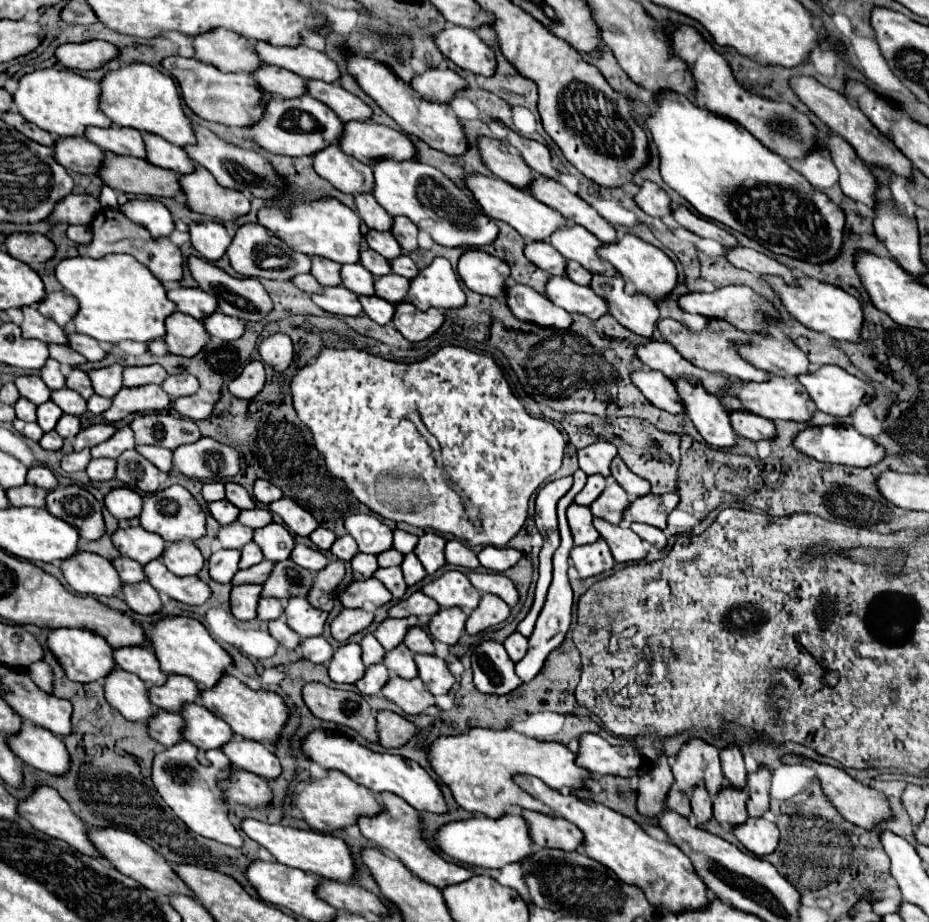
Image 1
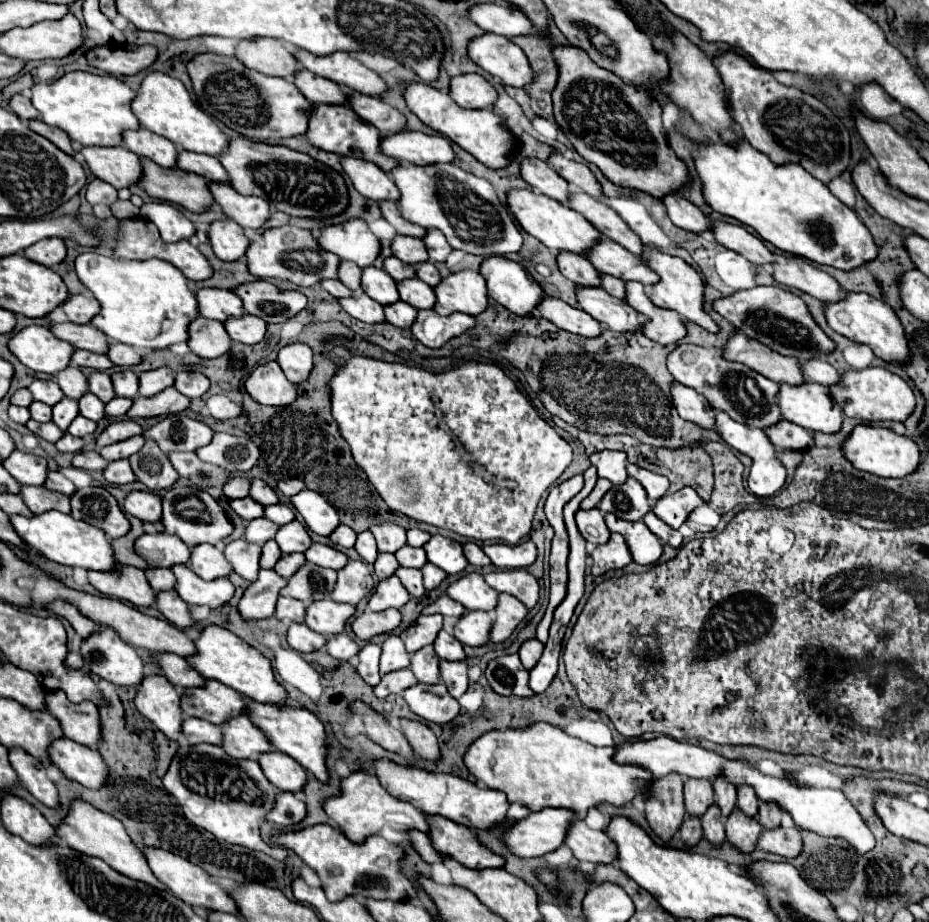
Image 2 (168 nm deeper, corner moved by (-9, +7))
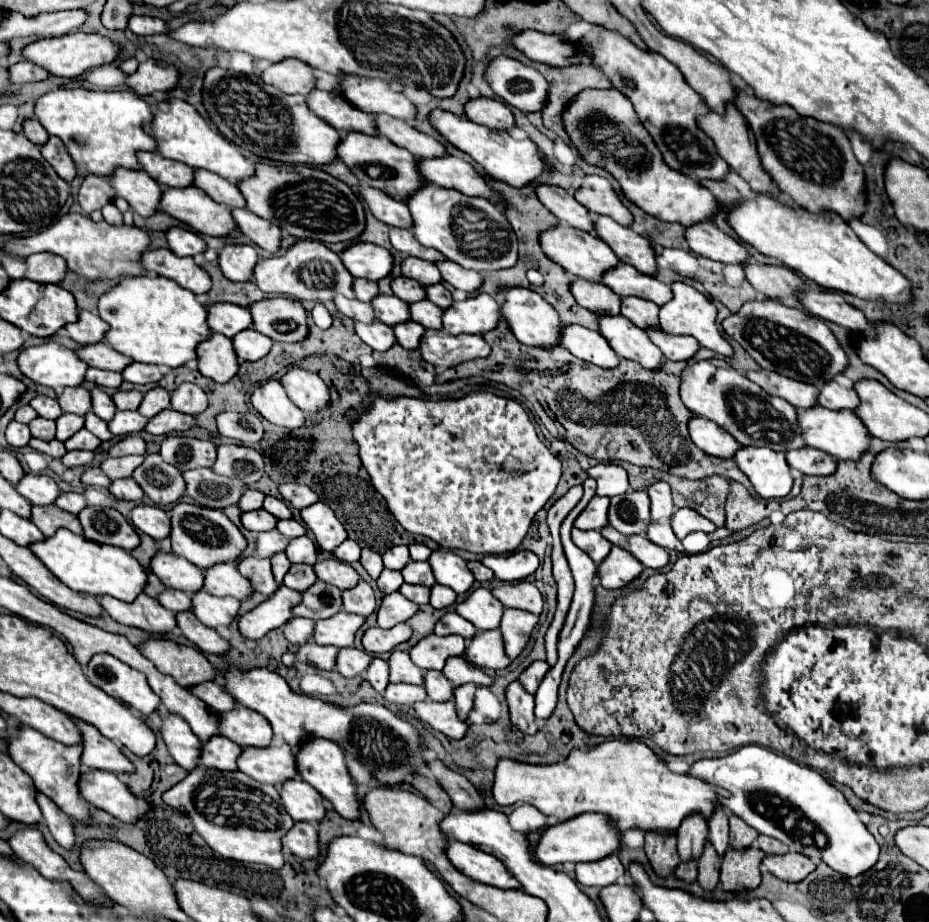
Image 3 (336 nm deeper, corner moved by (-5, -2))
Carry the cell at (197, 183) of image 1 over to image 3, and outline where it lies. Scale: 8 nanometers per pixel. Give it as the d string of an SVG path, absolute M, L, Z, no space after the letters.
M232 208L232 218L238 226L238 230L248 236L254 244L274 254L280 246L280 228L264 218L258 218L256 214L250 214L246 208Z

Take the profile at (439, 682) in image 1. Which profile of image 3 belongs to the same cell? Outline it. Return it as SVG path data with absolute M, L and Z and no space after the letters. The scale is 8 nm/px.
M470 684L454 688L454 704L456 704L456 712L460 718L466 718L466 714L470 712L474 692L476 692L476 686L470 686Z

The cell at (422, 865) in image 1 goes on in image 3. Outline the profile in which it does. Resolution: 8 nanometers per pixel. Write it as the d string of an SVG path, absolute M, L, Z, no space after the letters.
M458 840L448 842L446 856L462 874L476 878L478 882L498 886L498 888L518 888L520 886L518 880L508 874L508 870L504 868L504 864L498 858L494 858L470 844L462 844Z

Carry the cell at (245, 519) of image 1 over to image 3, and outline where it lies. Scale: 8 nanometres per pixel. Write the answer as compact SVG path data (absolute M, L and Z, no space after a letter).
M290 518L290 520L278 520L276 530L278 530L280 534L288 536L288 538L298 538L298 536L304 536L304 534L306 534L306 528L304 528L300 522L292 520L292 518Z

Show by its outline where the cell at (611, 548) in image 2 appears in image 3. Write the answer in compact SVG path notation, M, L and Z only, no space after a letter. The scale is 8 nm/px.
M612 546L610 554L598 564L598 578L604 588L622 588L642 572L642 564L624 548Z

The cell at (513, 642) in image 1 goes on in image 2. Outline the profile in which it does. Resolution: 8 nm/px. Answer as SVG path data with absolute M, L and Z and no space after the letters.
M530 639L530 641L524 641L524 645L520 647L520 659L522 659L522 665L524 669L532 669L538 659L542 657L542 651L544 651L544 645L538 641L538 639Z

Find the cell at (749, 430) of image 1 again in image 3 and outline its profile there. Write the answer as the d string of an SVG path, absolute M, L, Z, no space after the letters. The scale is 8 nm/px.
M810 446L802 450L790 450L786 454L786 460L790 468L796 468L802 474L814 474L814 476L826 476L836 470L836 458L830 458L830 454L822 450L814 450Z

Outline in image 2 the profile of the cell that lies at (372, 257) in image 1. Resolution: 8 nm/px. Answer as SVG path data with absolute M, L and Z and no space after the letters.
M396 257L384 259L384 269L386 269L386 273L388 273L396 283L400 283L400 281L404 281L404 279L416 277L416 269L414 269L412 265L402 263L402 261L396 259Z

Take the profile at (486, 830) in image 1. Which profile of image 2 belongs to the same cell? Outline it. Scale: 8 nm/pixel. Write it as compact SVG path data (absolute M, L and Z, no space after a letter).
M542 809L506 827L504 841L518 857L542 857L564 843L574 821L572 809Z

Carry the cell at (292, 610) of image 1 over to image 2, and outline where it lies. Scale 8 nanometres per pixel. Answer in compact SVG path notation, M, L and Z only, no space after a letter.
M332 599L314 601L306 609L306 625L322 635L338 635L344 631L346 621L356 613L354 605L338 603Z

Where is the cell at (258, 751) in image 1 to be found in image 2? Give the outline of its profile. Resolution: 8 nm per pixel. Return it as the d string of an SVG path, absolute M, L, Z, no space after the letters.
M278 751L266 753L266 757L260 757L258 763L262 765L262 771L268 777L268 781L280 791L296 793L296 791L302 791L308 783L306 769L302 769L298 761L294 761L292 757L286 757L284 753L278 753Z

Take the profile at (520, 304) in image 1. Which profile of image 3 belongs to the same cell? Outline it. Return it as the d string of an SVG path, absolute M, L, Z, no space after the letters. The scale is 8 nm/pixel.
M578 324L562 326L560 344L576 358L596 364L600 368L614 368L620 362L618 354L610 348L606 338L598 330L588 330Z

